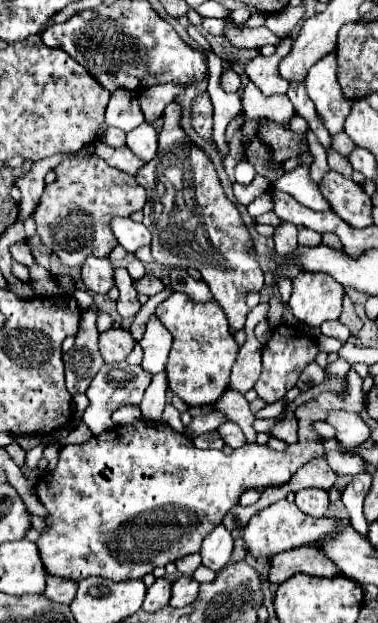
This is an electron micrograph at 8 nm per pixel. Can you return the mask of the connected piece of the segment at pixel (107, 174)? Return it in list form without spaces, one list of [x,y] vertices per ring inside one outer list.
[[[95,154],[63,160],[55,168],[55,174],[55,182],[45,186],[41,204],[33,214],[43,244],[49,246],[65,266],[81,266],[87,256],[107,258],[117,246],[111,220],[115,216],[127,218],[141,210],[145,206],[145,190],[137,184],[135,176],[107,166],[105,160]]]

